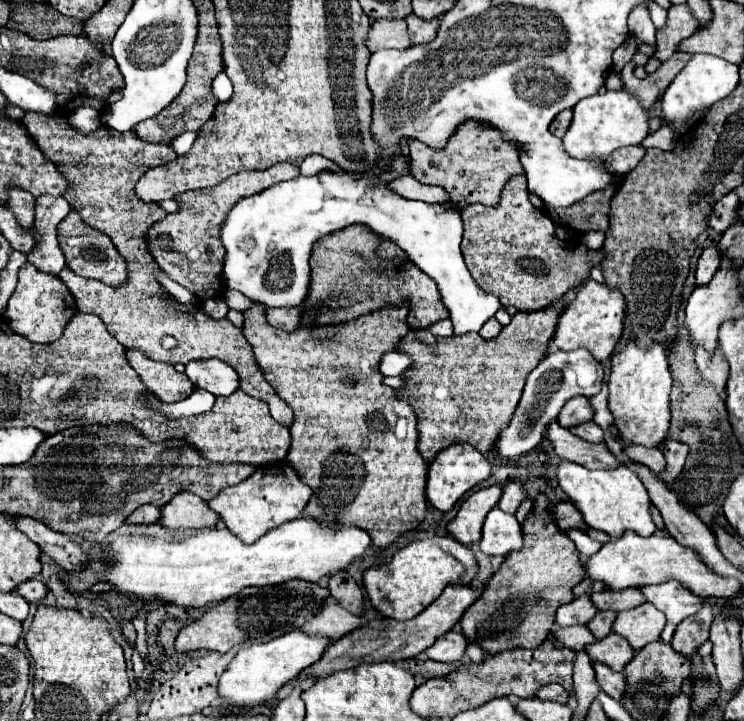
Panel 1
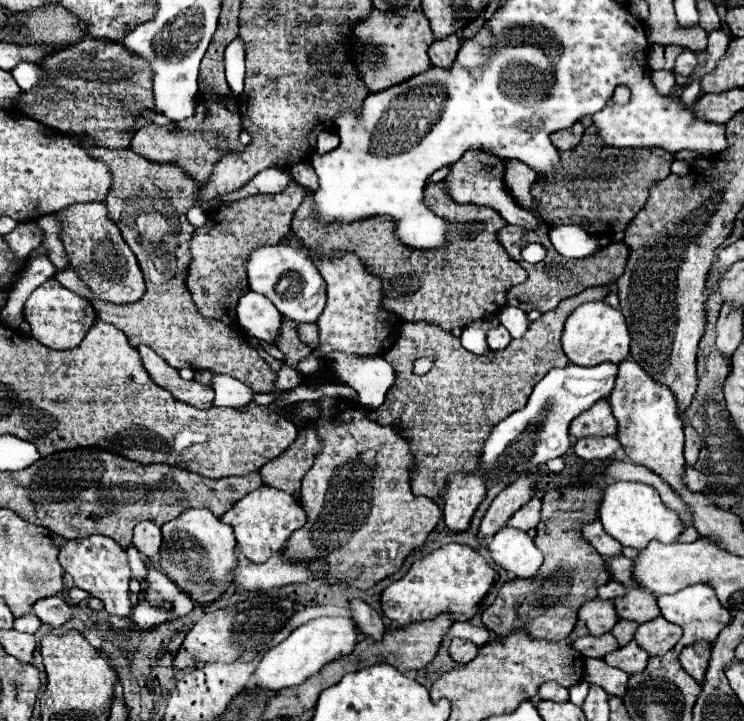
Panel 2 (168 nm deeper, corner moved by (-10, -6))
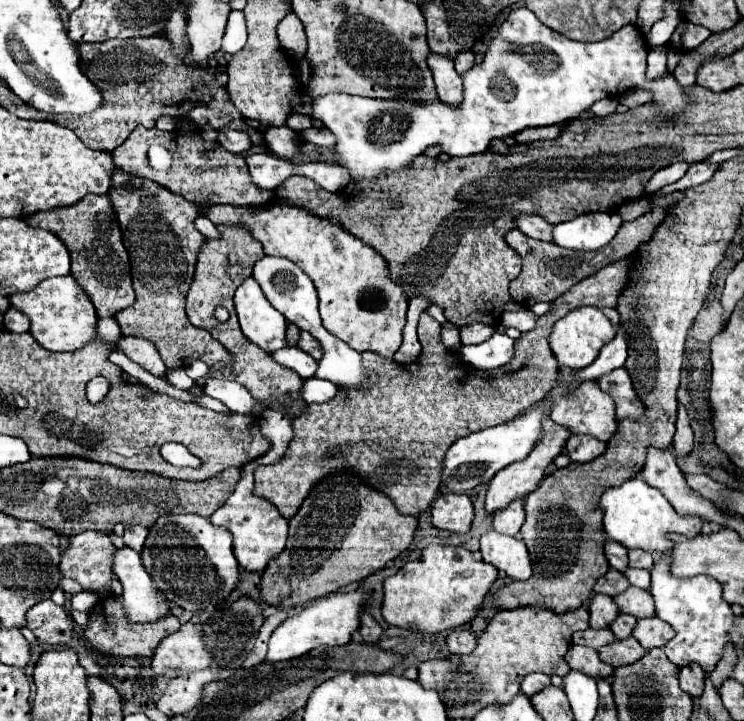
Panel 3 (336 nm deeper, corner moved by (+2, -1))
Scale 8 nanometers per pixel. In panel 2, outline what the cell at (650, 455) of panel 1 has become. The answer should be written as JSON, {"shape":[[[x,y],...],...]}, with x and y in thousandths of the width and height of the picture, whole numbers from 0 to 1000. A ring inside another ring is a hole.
{"shape":[[[922,649],[919,657],[917,657],[917,666],[919,666],[919,671],[922,671],[922,677],[927,682],[944,682],[949,677],[946,660],[938,652],[933,652],[933,649]]]}

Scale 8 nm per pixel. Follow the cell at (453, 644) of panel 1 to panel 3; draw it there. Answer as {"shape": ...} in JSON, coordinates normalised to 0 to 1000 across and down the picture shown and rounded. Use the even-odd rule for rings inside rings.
{"shape":[[[610,872],[602,886],[602,900],[610,908],[624,908],[624,906],[634,906],[640,900],[640,881],[634,875],[624,875],[624,872]]]}

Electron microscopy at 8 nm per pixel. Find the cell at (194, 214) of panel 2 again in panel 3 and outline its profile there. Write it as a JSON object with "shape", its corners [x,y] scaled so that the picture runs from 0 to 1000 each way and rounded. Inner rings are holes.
{"shape":[[[269,298],[269,301],[263,304],[263,318],[266,318],[272,326],[282,329],[282,331],[296,331],[296,323],[293,323],[290,312],[288,312],[288,309],[282,309],[274,298]]]}

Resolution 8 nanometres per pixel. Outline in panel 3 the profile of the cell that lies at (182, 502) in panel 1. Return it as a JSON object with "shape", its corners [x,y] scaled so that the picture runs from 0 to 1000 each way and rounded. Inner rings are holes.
{"shape":[[[218,714],[202,731],[191,784],[231,839],[258,850],[304,834],[323,800],[323,784],[312,767],[312,739],[269,714]]]}

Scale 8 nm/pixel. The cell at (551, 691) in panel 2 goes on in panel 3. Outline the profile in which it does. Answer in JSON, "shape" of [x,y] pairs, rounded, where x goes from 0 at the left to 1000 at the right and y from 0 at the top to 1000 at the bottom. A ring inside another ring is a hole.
{"shape":[[[712,933],[702,945],[702,961],[715,967],[715,964],[726,961],[737,950],[739,950],[739,939],[737,936],[731,936],[731,933]]]}

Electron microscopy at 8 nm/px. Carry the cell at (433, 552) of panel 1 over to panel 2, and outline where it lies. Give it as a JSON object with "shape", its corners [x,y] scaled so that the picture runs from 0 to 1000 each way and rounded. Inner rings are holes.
{"shape":[[[597,755],[567,777],[559,777],[540,802],[530,804],[513,821],[513,849],[538,868],[578,860],[594,849],[608,852],[610,860],[632,860],[642,849],[645,835],[656,824],[664,804],[667,791],[637,760]]]}

